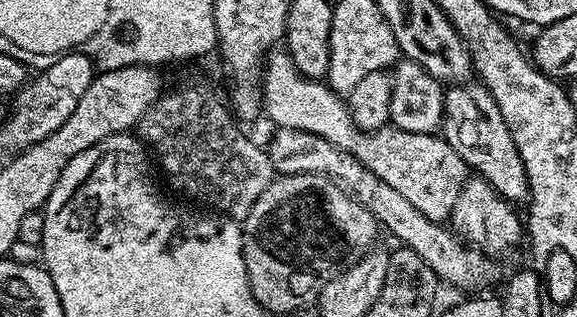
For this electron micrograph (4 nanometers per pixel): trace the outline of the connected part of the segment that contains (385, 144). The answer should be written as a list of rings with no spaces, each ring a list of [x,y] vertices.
[[[282,49],[271,50],[266,56],[262,72],[262,106],[265,118],[270,118],[275,123],[273,125],[275,128],[287,127],[322,137],[333,147],[339,147],[341,151],[356,156],[365,167],[372,169],[372,173],[376,173],[376,177],[380,177],[380,181],[388,181],[388,185],[392,185],[392,189],[400,192],[400,197],[405,197],[409,204],[431,223],[445,224],[449,220],[456,197],[468,178],[468,168],[460,157],[460,153],[456,153],[452,149],[452,145],[448,145],[448,141],[443,139],[441,134],[408,133],[393,125],[387,125],[375,131],[362,131],[352,121],[347,100],[343,96],[337,95],[325,82],[304,78],[292,65],[290,56]]]

